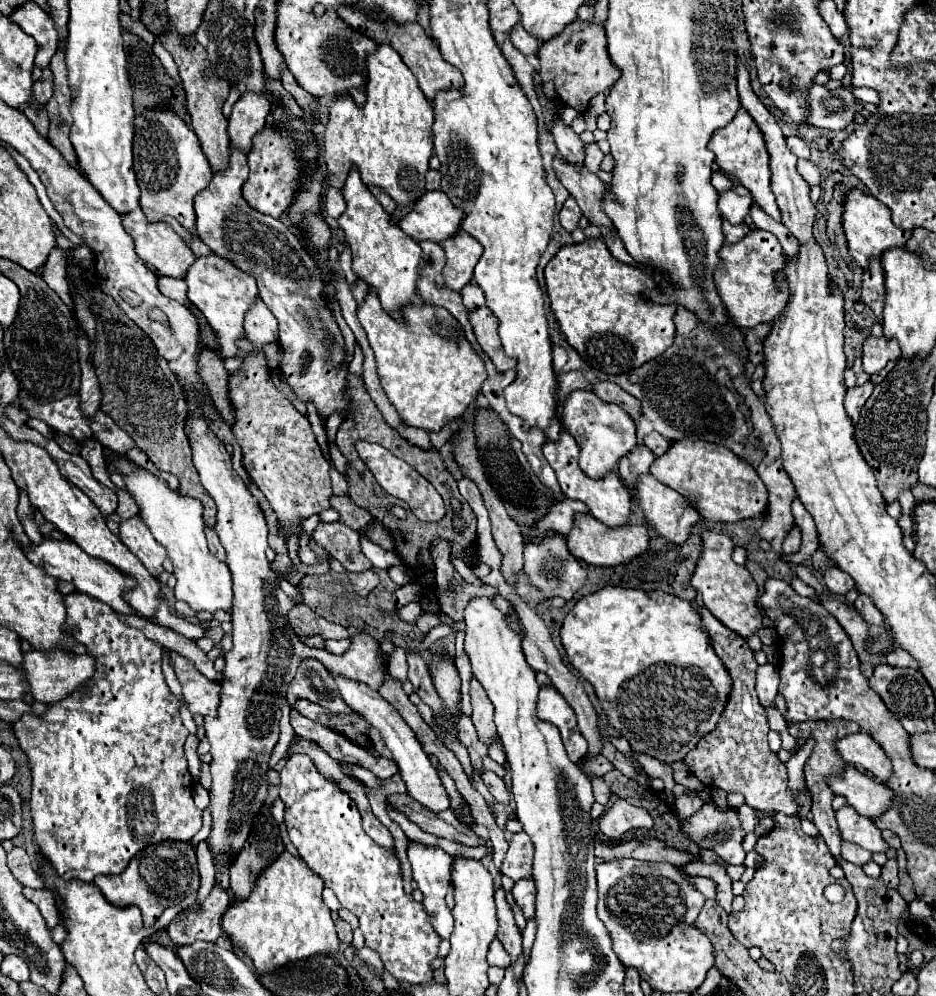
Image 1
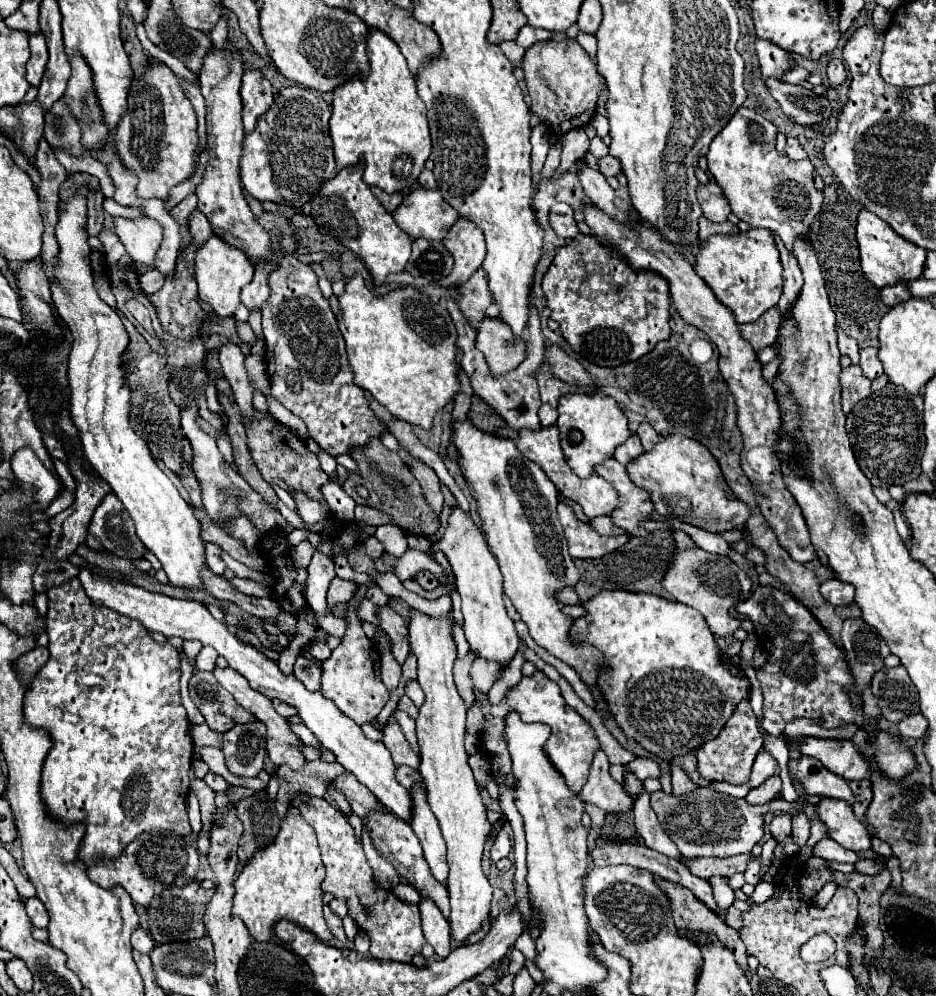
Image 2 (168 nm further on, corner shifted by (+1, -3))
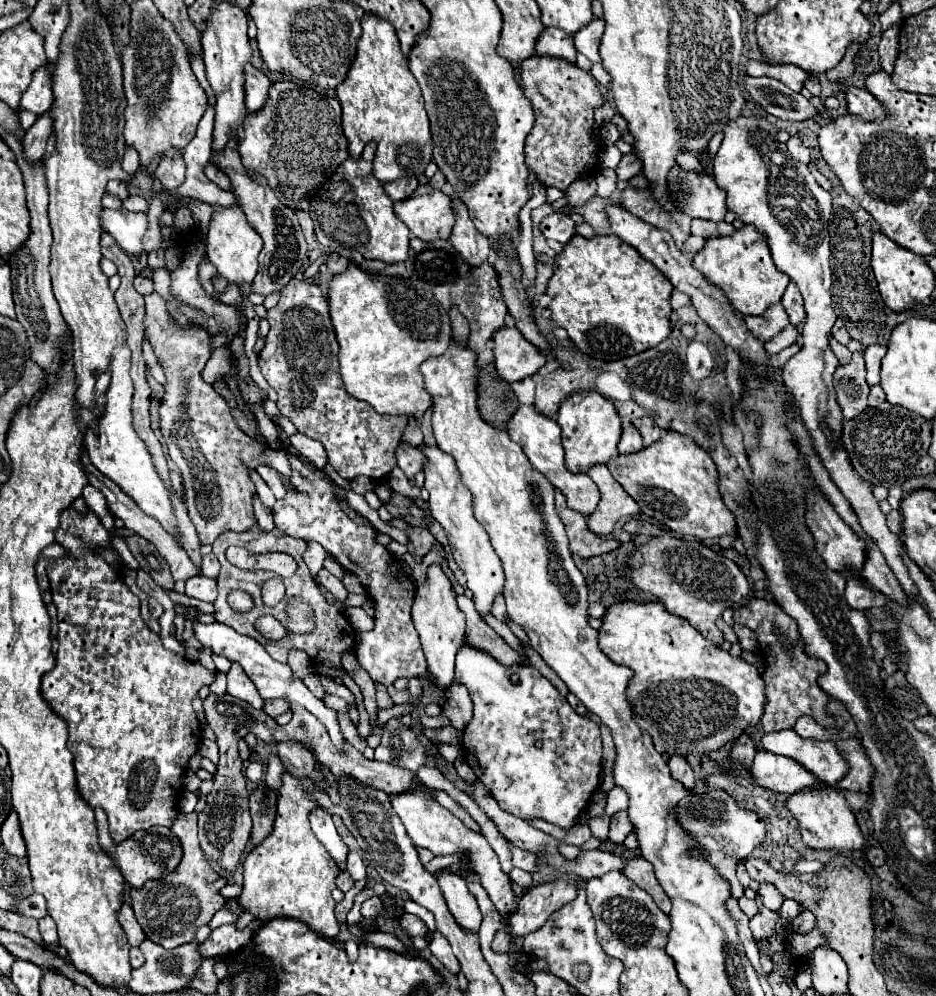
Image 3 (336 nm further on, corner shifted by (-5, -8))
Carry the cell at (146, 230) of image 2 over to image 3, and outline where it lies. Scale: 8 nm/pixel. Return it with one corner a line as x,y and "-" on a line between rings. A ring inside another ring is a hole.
105,208
101,212
101,228
107,230
129,256
143,254
143,238
149,228
147,214

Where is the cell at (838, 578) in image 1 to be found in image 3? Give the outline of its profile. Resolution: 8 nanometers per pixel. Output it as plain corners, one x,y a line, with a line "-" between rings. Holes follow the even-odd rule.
851,578
851,580
847,580
847,586
845,586
845,600
855,610
867,610
867,608
883,606
887,598
881,596
879,592
873,592
871,588
863,586
859,580

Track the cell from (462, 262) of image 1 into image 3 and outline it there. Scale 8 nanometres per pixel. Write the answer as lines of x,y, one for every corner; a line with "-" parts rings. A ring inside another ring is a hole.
453,198
453,210
455,210
455,226
451,232
449,242
453,244
453,248
465,258
465,262
475,268
481,266
489,252
491,252
491,244
489,240
475,228
475,224
469,220
469,212
465,208
465,204
459,198

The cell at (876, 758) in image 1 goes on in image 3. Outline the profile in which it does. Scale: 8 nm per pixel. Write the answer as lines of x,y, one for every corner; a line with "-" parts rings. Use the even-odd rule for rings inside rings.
779,730
771,734
763,734
761,744
767,752
783,754
787,758
797,760
829,786
835,786
841,780
841,776
849,772
849,764
841,760
835,742
801,738
793,730

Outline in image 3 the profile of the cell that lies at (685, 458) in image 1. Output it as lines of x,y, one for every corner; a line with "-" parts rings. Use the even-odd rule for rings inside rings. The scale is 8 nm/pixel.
663,432
657,444
651,444
637,454
619,454
609,460
607,466
627,494
641,504
641,512
673,532
707,540
737,530
737,520
719,494
717,468
711,456
689,436

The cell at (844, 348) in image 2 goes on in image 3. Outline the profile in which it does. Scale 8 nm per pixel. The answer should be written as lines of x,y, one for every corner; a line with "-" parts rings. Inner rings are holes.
837,320
837,322
833,324
833,332
831,332
831,336
833,336
837,342
841,342
843,346
847,346
847,344
851,342
851,336
847,334
847,330
845,330
845,326
843,326
841,320

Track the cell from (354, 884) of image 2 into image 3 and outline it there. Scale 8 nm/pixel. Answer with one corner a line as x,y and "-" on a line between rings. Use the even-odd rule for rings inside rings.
403,914
403,916
401,916
401,930
407,932
409,938
427,936
427,932
429,932
427,924
425,924
421,918
417,918
415,914

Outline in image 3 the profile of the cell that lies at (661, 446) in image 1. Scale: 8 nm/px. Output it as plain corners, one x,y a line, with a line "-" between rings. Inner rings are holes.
643,416
643,418
637,422
637,428
639,428
641,436
643,436
643,444
645,444
645,446
651,446
653,442
657,442
657,440
661,438
661,428
659,428
659,426
655,424
655,420
649,418
649,416

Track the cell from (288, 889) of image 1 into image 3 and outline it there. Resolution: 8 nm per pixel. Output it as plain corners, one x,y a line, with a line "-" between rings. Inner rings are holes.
289,772
283,774
283,786
277,790
277,818
275,818
275,826
273,832
259,844
255,846
249,856
243,862
243,892
237,898
239,906
243,910
247,910
249,914
253,914
255,920
259,922
267,922
273,918
297,918
301,922
305,922
311,930
315,930
317,934
333,940
339,934
339,924
335,920
335,900
331,896
331,892
335,890
335,878
339,874
339,868
331,862
325,846
317,840
317,836
313,834
311,826
309,826
309,812
317,806
305,792
311,790
313,784
309,780
299,780
295,776
291,776

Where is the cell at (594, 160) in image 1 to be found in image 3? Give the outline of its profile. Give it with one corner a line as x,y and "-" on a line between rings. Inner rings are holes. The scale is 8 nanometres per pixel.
627,154
627,156
621,158
621,162
619,162
615,172
617,172
619,180
627,182
629,178
633,178
633,176
637,176
641,172
641,162
639,162
639,158
635,154

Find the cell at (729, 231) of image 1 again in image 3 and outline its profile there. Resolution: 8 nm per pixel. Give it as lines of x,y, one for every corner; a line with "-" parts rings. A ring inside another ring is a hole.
693,220
691,222
691,234
701,236
701,238
713,238
719,236
719,226
715,222
705,222
705,220

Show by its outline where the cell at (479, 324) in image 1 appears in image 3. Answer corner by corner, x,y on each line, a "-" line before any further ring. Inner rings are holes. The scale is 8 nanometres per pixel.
499,328
493,334
493,344
495,368
507,382
519,382
533,376
547,362
547,358
529,344
517,328

